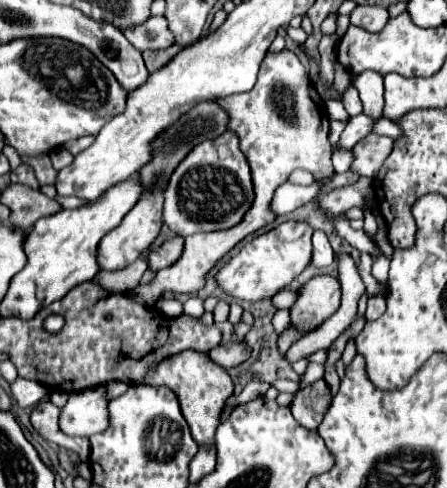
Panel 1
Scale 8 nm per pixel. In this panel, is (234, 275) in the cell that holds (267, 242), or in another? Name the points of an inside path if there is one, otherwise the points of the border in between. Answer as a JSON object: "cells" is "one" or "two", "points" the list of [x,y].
{"cells":"one","points":[[246,278]]}

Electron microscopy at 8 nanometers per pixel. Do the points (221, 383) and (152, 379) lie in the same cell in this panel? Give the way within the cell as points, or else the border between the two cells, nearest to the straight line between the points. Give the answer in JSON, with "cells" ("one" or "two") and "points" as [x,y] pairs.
{"cells":"one","points":[[211,375],[175,372]]}

